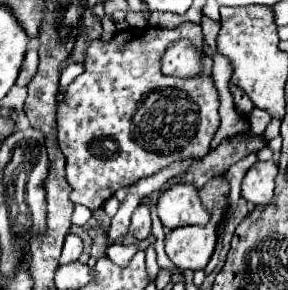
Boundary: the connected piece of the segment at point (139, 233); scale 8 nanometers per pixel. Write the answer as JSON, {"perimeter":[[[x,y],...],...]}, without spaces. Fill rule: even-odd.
{"perimeter":[[[139,205],[131,217],[129,223],[129,235],[133,235],[137,241],[143,241],[151,235],[151,215],[145,205]]]}

